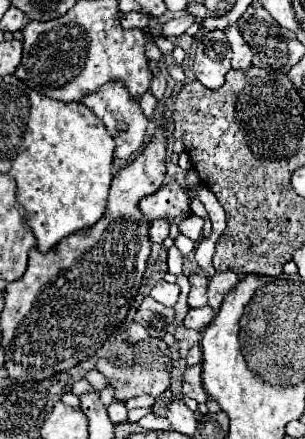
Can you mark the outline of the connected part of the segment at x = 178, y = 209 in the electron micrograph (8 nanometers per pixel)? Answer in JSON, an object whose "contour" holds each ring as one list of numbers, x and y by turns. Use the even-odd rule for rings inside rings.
{"contour":[[173,179,171,183,163,185,157,193,147,195,139,201,141,215,151,223,157,219,165,221,179,221,191,215,191,199,183,191,183,187]]}

